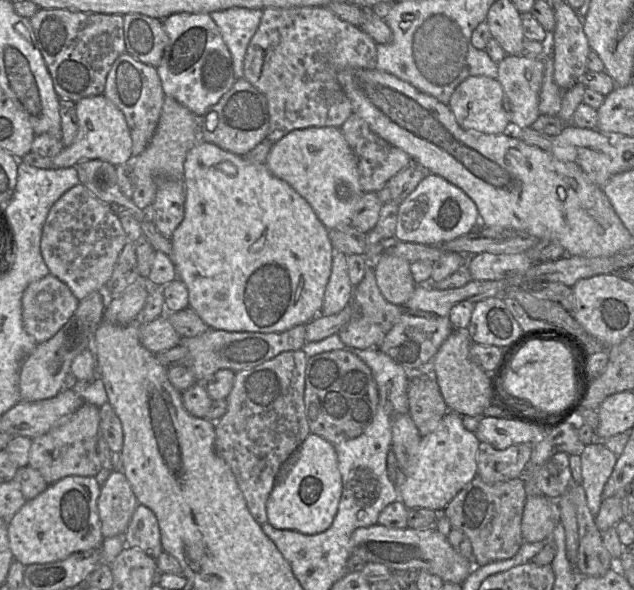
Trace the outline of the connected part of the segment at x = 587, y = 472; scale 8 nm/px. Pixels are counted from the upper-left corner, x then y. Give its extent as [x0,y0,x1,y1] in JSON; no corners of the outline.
[580,441,617,517]

